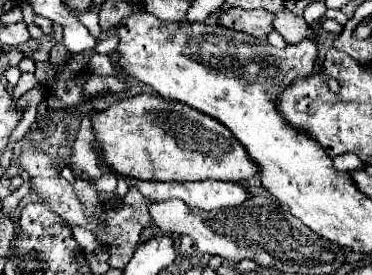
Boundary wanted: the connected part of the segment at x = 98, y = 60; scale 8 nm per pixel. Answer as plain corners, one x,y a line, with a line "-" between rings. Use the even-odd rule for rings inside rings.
94,54
90,59
88,70
90,73
99,74
99,76
116,75
114,65
105,54

